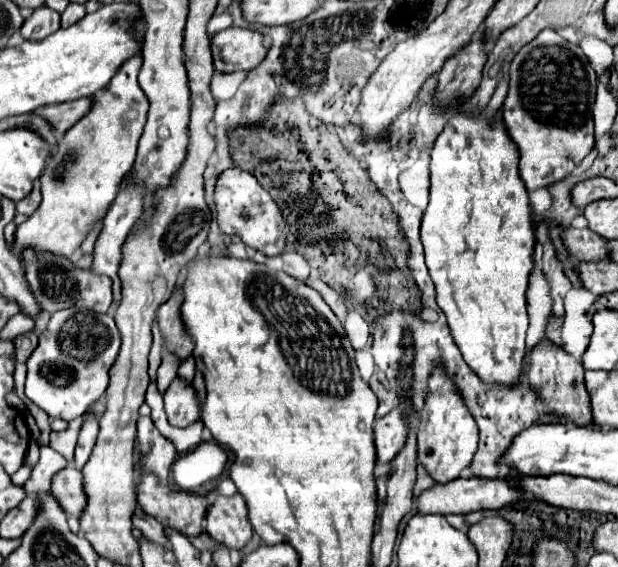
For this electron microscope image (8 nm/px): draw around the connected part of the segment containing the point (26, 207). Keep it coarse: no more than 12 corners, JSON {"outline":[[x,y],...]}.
{"outline":[[34,187],[28,197],[16,203],[16,211],[32,215],[40,205],[40,189]]}

